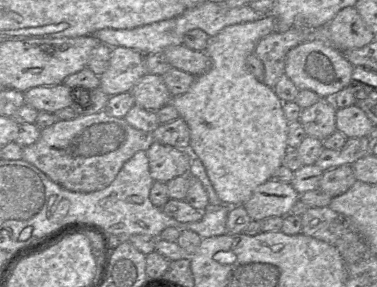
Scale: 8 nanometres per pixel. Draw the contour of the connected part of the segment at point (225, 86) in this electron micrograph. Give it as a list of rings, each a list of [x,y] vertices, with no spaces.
[[[265,16],[256,21],[244,22],[224,27],[217,35],[209,37],[205,53],[211,59],[211,68],[196,76],[189,90],[181,95],[172,96],[169,103],[178,111],[190,129],[191,154],[199,158],[208,178],[224,205],[243,205],[255,189],[267,182],[273,173],[282,166],[283,158],[289,150],[289,121],[283,111],[283,102],[274,89],[259,81],[247,69],[246,59],[253,53],[257,43],[276,32],[276,18]]]

